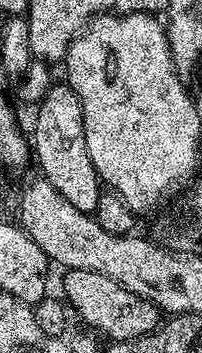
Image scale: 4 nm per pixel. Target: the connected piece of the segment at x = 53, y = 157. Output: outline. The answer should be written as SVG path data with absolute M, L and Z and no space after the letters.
M66 84L52 85L50 92L37 104L39 110L35 114L35 138L33 134L33 158L39 161L38 173L49 180L73 208L94 215L101 183L99 173L93 168L93 160L89 160L89 148L85 148L85 124L81 112L81 100L77 100L77 92Z

